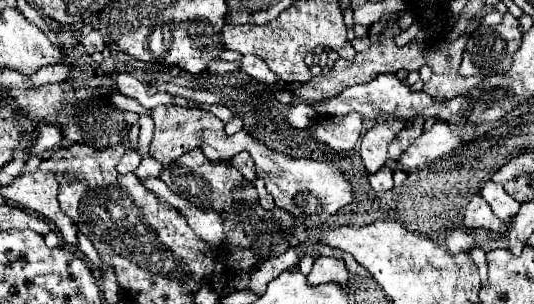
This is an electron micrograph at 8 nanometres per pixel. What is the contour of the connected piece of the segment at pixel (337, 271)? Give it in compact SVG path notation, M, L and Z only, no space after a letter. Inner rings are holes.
M319 256L313 264L311 274L307 276L309 284L325 284L325 282L337 282L345 284L349 280L349 272L345 268L345 262L333 256Z

